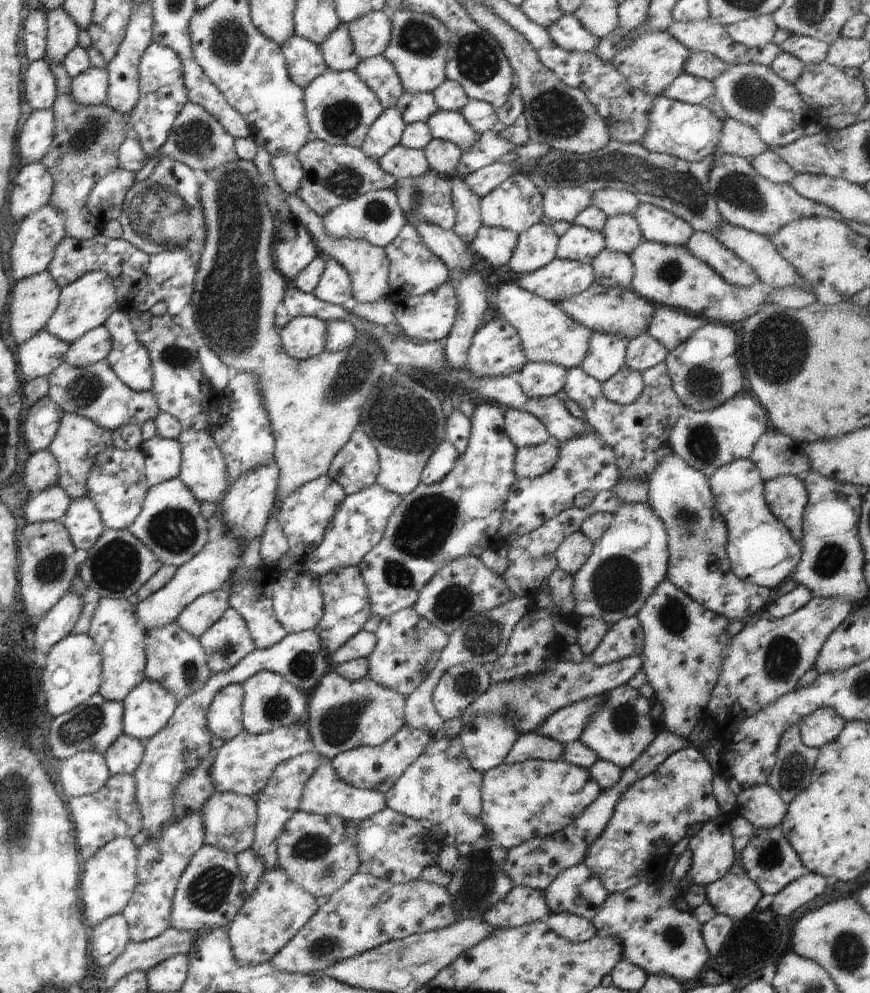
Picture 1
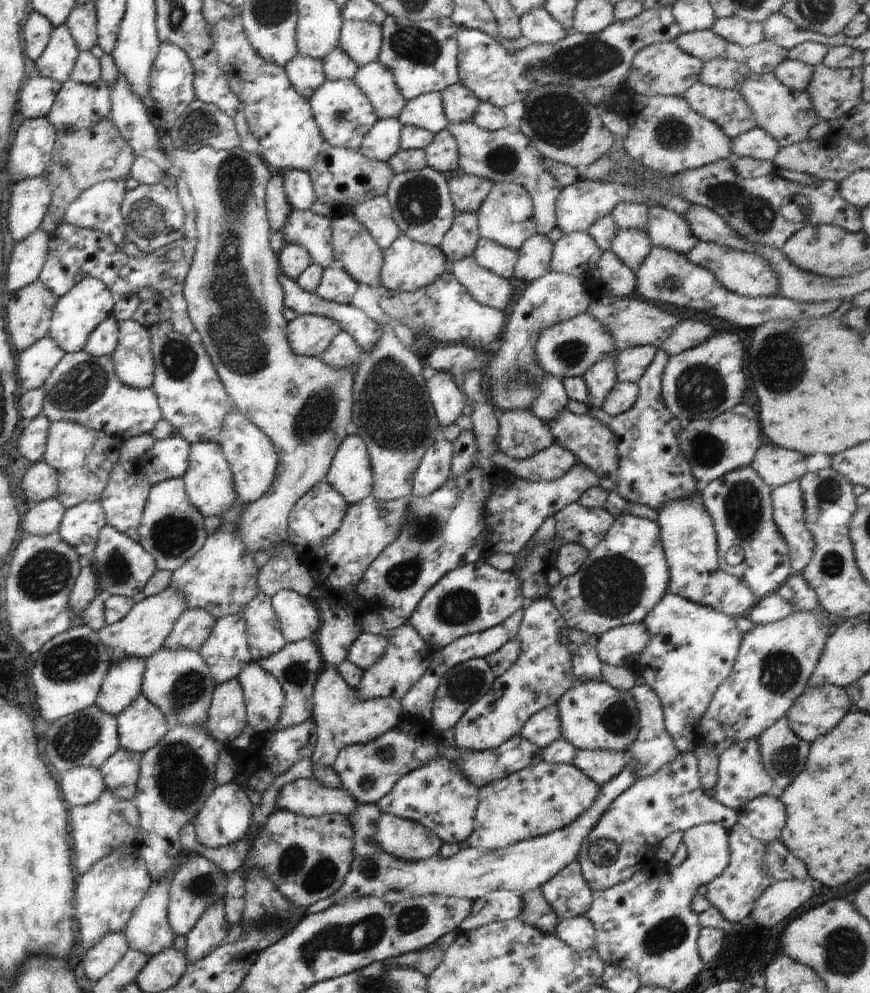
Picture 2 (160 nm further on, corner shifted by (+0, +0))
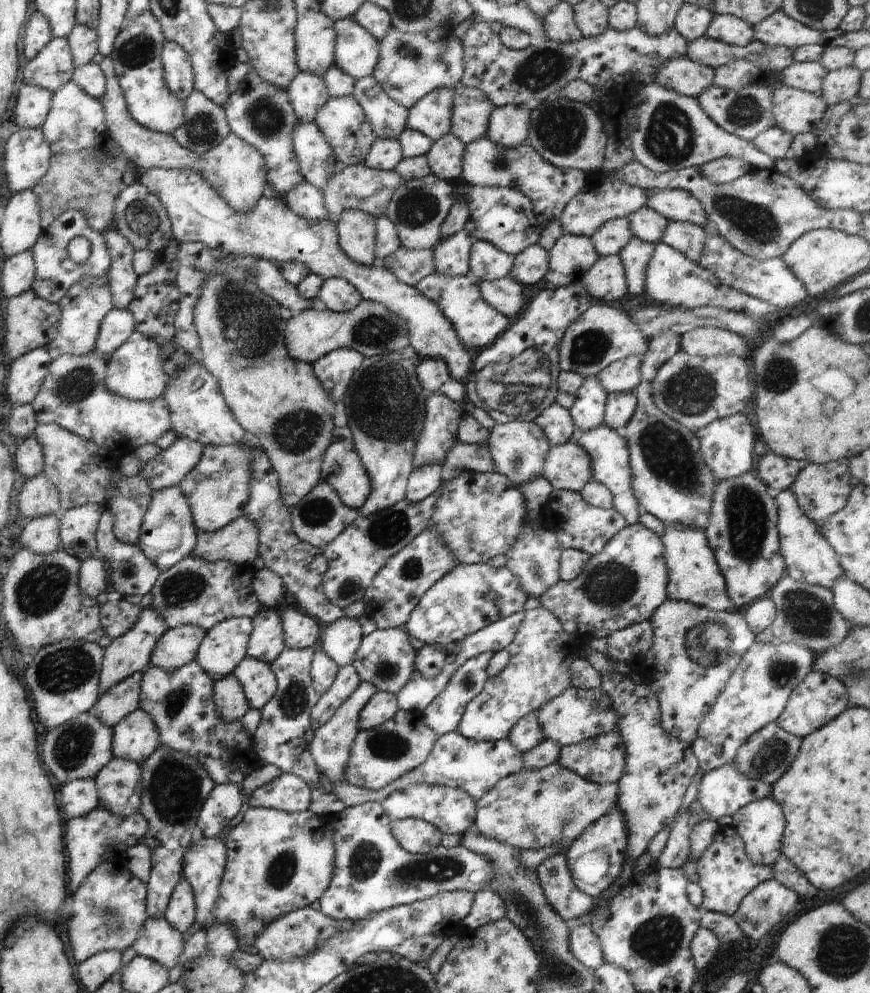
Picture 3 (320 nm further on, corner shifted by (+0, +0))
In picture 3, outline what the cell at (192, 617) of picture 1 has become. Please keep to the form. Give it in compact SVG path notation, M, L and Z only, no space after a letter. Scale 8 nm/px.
M182 625L168 629L154 646L150 662L142 672L150 667L167 671L182 668L196 658L202 639L206 631L194 625Z

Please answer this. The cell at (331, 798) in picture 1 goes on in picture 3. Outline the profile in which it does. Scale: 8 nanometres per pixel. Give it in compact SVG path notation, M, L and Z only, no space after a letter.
M282 773L273 781L258 786L246 802L252 808L276 809L287 813L308 811L311 788L300 777Z

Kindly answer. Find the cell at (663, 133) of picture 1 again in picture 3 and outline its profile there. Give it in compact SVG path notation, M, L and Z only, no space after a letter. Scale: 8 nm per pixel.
M650 83L636 88L626 114L626 133L632 141L634 158L642 166L662 174L697 167L707 162L734 157L747 162L754 169L772 169L774 159L756 148L752 141L737 137L721 129L701 108L697 97Z

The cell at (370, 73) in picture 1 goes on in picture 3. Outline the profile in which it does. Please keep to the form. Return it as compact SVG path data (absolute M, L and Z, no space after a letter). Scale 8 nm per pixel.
M372 75L355 82L353 95L366 114L376 138L398 141L407 127L408 109L392 100Z

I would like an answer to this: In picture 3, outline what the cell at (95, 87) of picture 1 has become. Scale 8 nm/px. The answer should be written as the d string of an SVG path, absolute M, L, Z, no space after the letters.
M70 80L53 94L50 112L41 129L54 155L93 150L101 142L101 137L107 130L101 99L86 94L74 81Z

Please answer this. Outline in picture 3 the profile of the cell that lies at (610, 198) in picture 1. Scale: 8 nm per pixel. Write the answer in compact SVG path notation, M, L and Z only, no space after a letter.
M646 205L627 217L634 237L653 245L661 242L667 224L670 222L664 215L648 208Z

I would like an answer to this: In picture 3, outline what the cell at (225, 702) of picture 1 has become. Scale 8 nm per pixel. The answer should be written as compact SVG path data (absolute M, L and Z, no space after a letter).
M233 672L213 681L213 701L223 722L240 721L250 709L248 699Z

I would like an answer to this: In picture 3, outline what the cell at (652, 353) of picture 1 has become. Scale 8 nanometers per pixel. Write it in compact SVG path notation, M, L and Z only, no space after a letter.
M632 355L614 361L596 376L601 387L608 393L628 392L635 389L642 380L642 356Z

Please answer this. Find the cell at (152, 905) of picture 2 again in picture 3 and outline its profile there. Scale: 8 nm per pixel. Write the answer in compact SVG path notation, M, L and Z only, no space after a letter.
M147 917L142 932L133 944L134 950L138 955L149 958L169 971L182 962L183 944L185 943L186 934L176 930L164 917L152 918Z

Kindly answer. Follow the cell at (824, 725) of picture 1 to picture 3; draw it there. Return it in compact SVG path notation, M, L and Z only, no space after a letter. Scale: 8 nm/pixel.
M813 669L792 691L791 697L784 707L784 712L775 721L782 730L802 739L813 730L824 726L824 723L836 718L836 715L849 706L847 690L843 682L839 678Z

